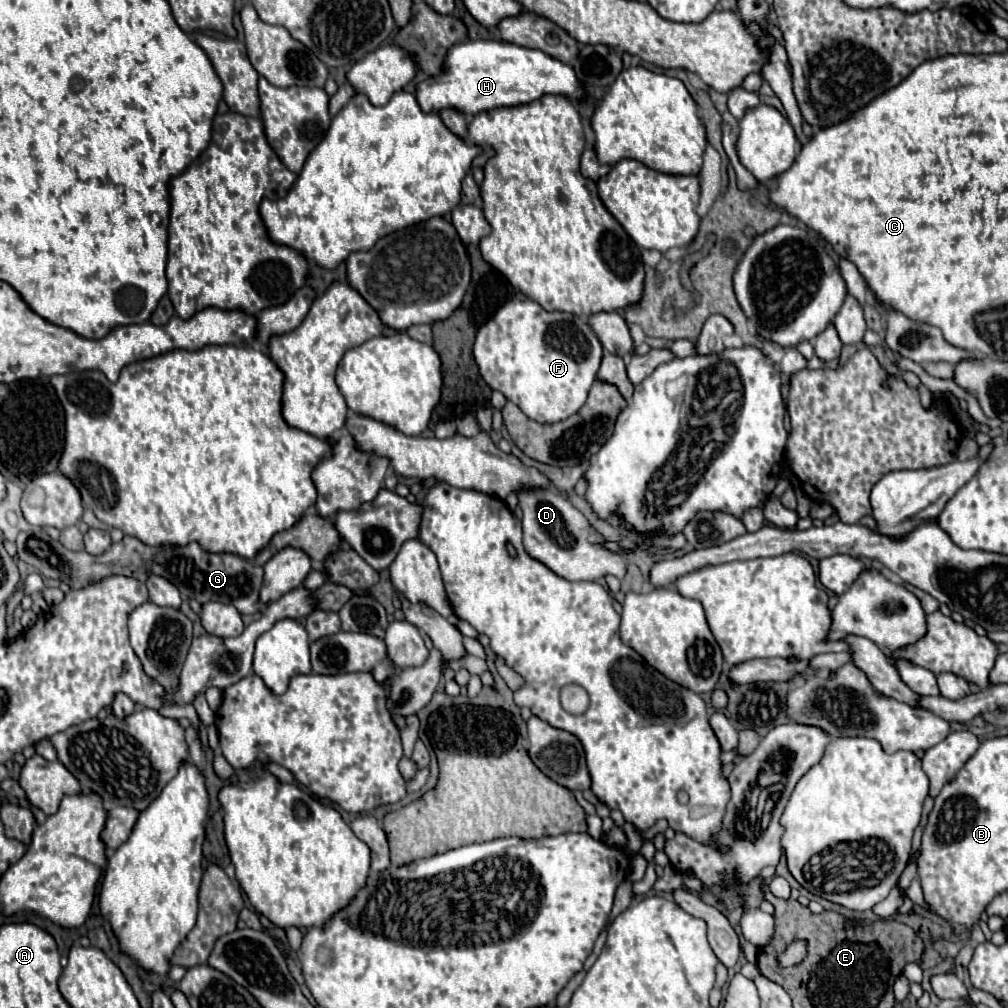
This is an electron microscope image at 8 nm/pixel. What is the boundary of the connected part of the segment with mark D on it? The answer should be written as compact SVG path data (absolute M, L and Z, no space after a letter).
M552 487L538 489L520 489L516 491L518 505L524 511L522 527L524 527L524 549L526 553L544 563L556 575L568 581L596 581L608 573L618 579L626 573L626 559L610 553L602 547L604 537L598 535L586 521L586 517L564 497L560 497Z

